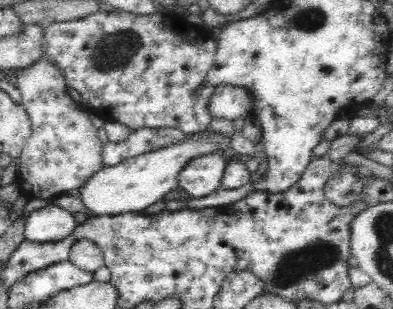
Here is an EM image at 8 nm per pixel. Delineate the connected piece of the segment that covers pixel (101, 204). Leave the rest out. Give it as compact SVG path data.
M209 129L191 134L188 139L170 147L125 159L118 165L103 166L100 171L88 177L88 181L78 189L76 197L80 198L91 216L140 213L177 188L177 175L192 157L206 153L223 153L229 145L228 137L214 134Z

